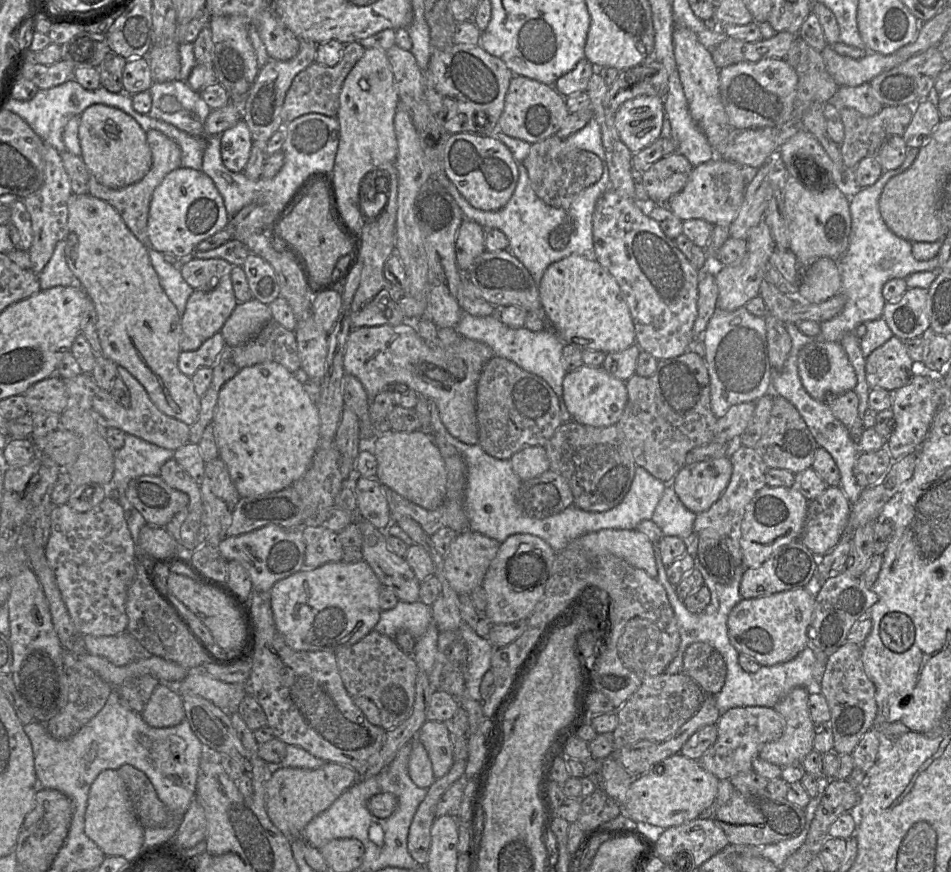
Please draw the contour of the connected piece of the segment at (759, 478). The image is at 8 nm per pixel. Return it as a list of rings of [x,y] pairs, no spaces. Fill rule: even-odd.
[[[735,446],[729,453],[733,466],[731,479],[719,499],[706,511],[697,514],[693,524],[693,532],[699,534],[704,529],[714,529],[726,541],[737,565],[742,565],[741,525],[746,508],[755,494],[767,486],[766,473],[769,467],[765,464],[760,454],[746,446]]]

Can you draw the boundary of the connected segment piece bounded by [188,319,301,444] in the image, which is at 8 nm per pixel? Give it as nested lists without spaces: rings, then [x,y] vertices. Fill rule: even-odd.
[[[274,319],[268,322],[263,329],[249,342],[240,346],[225,345],[217,362],[212,367],[213,379],[210,387],[204,396],[200,398],[200,414],[197,421],[190,426],[188,443],[198,444],[200,442],[205,428],[213,419],[214,409],[218,401],[219,392],[224,384],[233,378],[243,368],[264,362],[279,363],[291,373],[301,368],[295,331],[286,329]]]

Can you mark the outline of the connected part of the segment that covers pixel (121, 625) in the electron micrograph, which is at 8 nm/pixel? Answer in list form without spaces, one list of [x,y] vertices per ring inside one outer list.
[[[109,494],[100,504],[87,512],[77,512],[67,503],[52,508],[51,532],[45,547],[45,555],[73,625],[83,636],[113,636],[126,631],[126,596],[135,576],[136,554],[137,548],[128,528],[124,510],[113,494]]]

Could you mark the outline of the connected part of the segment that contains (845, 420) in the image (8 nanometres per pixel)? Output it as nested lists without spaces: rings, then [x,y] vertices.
[[[852,390],[843,395],[832,397],[826,403],[833,415],[846,427],[853,443],[858,445],[865,428],[863,420],[859,417],[859,399],[856,392]]]

